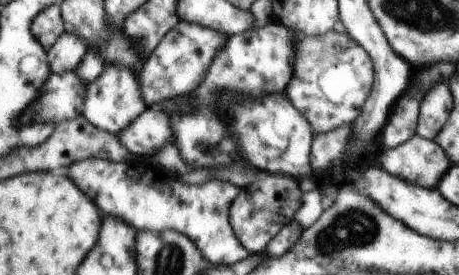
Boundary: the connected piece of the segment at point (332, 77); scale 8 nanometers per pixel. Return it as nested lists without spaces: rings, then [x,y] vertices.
[[[339,28],[320,36],[294,34],[296,55],[291,58],[293,75],[287,87],[289,101],[311,123],[315,133],[325,133],[345,123],[353,123],[373,85],[373,63],[367,50]]]

